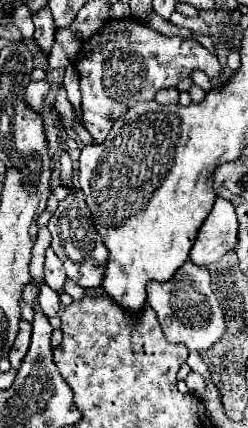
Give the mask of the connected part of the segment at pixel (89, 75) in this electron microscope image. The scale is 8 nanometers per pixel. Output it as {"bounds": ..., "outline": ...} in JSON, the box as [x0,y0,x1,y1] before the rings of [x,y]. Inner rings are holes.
{"bounds":[74,18,222,144],"outline":[[[110,18],[98,34],[82,42],[74,64],[80,76],[82,122],[92,136],[92,144],[106,140],[114,120],[128,110],[130,104],[134,106],[134,102],[152,100],[158,90],[190,78],[196,68],[208,78],[216,78],[222,72],[218,58],[196,40],[178,36],[170,38],[130,18]]]}

